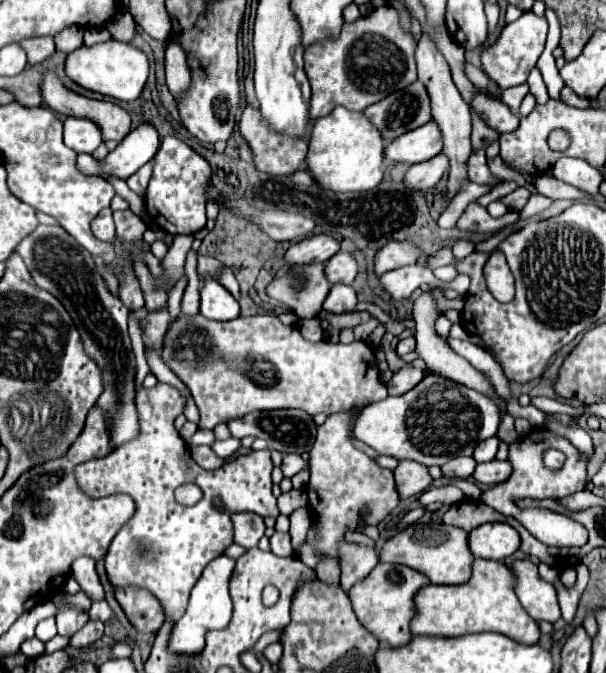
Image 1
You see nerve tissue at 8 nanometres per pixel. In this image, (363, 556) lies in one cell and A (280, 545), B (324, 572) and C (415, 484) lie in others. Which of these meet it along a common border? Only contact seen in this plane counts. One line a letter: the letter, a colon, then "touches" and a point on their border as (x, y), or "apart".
A: apart
B: touches (340, 575)
C: apart

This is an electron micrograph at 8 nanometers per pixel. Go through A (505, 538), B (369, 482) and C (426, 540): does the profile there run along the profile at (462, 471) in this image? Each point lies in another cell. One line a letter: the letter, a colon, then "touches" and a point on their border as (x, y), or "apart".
A: apart
B: apart
C: apart

